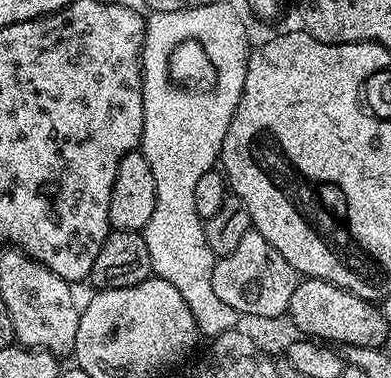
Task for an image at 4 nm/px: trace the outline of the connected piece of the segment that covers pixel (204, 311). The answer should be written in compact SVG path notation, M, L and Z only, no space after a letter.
M159 176L159 184L156 184L157 203L142 233L149 249L152 273L180 291L181 298L185 299L193 313L200 335L214 338L234 331L240 325L238 322L241 322L241 317L239 312L233 310L233 306L226 305L214 293L212 276L217 257L209 249L205 239L205 222L197 214L194 205L196 186L197 184L163 184L163 176Z

